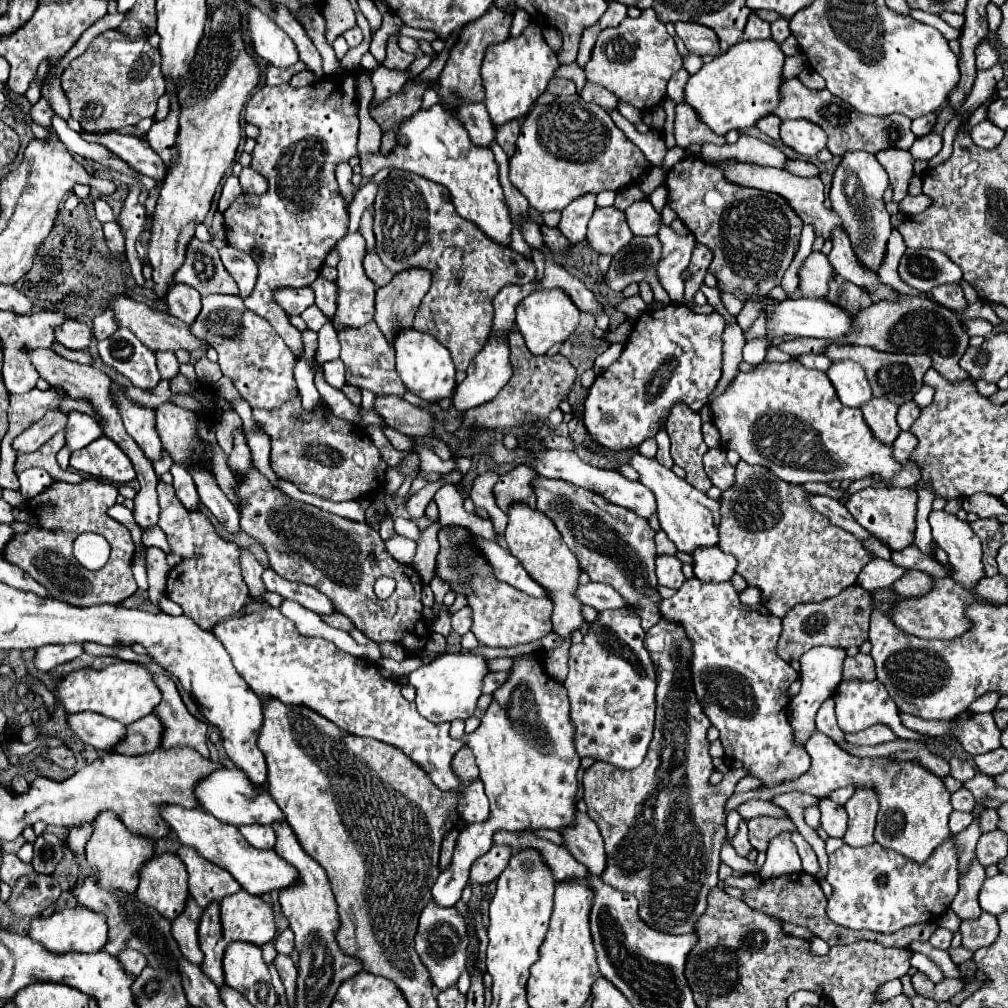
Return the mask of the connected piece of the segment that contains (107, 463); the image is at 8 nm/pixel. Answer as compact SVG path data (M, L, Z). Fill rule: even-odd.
M102 435L88 447L74 451L70 455L70 467L80 473L88 473L98 479L108 479L120 485L136 479L130 459L106 435Z

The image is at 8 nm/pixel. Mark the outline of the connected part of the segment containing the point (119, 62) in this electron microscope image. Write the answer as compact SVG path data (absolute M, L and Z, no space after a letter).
M118 31L100 33L92 39L88 49L70 61L62 73L62 89L70 103L70 113L80 121L86 133L116 131L126 125L152 117L156 101L166 93L166 83L160 73L158 51L146 39L126 39Z

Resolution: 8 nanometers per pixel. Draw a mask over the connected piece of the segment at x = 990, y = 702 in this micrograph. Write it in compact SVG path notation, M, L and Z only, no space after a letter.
M986 693L986 695L982 695L982 699L976 699L964 713L966 715L970 715L970 713L990 713L996 707L998 699L1000 697L994 697L994 693Z

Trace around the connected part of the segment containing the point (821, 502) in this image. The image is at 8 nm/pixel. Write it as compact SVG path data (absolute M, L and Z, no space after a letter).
M810 495L808 501L814 505L814 509L818 509L820 513L824 513L834 525L842 527L844 531L852 533L856 539L862 539L862 537L870 537L870 533L866 533L866 529L862 529L854 519L852 515L848 513L846 505L838 499L832 499L828 495Z

